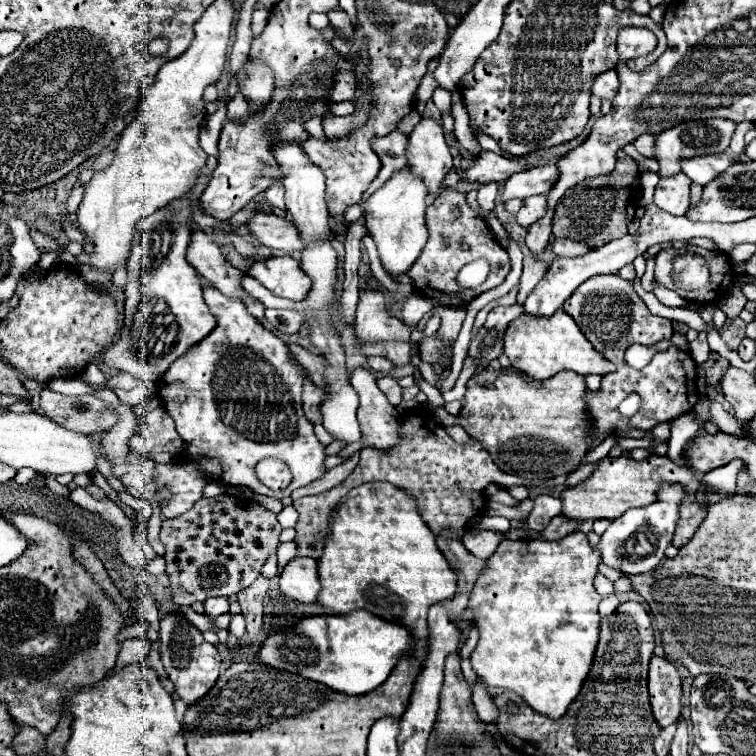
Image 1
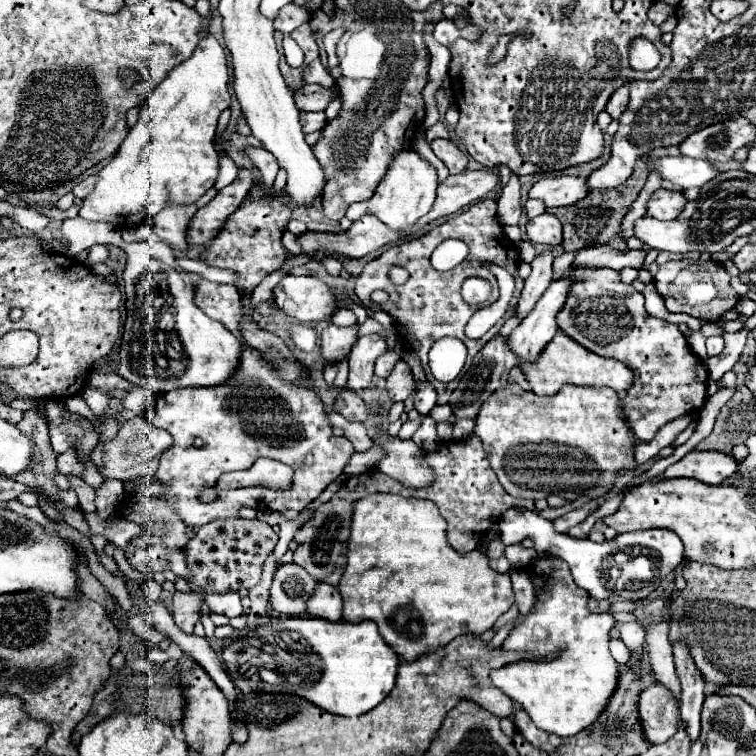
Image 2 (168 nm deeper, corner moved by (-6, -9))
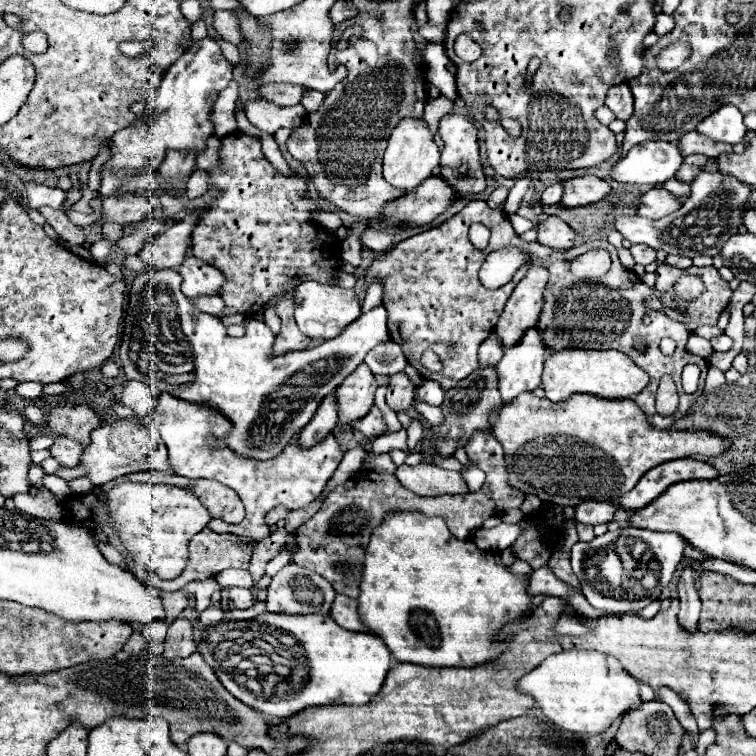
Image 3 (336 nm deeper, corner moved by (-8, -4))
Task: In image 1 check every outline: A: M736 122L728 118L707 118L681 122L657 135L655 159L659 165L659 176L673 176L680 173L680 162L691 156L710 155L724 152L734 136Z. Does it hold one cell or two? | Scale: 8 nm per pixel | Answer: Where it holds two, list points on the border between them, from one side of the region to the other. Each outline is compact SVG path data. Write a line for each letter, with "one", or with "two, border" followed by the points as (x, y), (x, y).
A: one

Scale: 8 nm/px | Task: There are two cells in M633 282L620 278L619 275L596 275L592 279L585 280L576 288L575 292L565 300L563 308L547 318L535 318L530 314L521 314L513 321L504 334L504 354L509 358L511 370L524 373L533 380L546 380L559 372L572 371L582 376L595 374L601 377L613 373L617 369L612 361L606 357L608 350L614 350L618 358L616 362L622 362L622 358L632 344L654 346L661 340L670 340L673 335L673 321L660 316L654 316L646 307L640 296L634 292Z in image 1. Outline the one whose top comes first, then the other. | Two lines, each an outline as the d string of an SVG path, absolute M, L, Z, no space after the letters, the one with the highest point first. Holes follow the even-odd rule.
M619 275L592 276L592 279L580 284L563 304L564 312L572 316L595 350L603 354L610 349L614 350L618 356L614 358L616 362L622 362L626 349L632 344L654 346L661 340L670 340L673 335L673 321L651 314L640 296L634 292L632 283Z
M560 308L547 318L535 318L530 314L521 314L513 321L504 334L504 354L509 358L511 370L524 373L533 380L546 380L559 372L572 371L582 376L595 374L601 377L617 369L606 354L598 353L592 343L582 334L572 316Z

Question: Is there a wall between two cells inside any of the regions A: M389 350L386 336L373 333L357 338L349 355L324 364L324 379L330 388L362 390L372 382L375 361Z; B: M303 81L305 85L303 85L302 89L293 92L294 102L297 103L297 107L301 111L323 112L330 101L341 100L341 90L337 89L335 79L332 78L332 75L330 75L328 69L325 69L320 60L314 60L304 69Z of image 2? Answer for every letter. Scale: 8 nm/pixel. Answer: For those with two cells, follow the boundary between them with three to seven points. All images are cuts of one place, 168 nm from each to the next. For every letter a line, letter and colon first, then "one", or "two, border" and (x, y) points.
A: two, border (348, 355), (348, 371), (347, 387)
B: two, border (305, 84), (315, 82), (317, 84), (335, 86)

